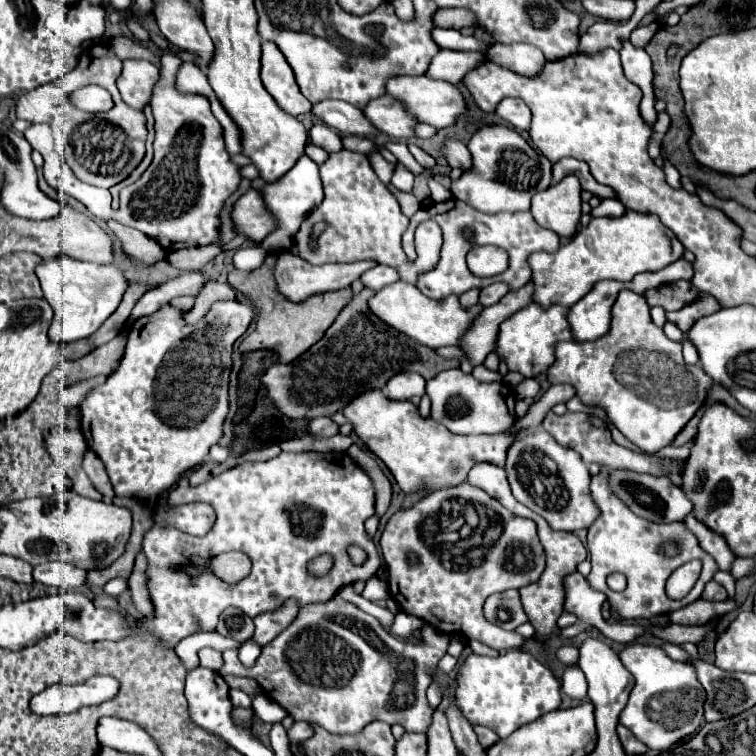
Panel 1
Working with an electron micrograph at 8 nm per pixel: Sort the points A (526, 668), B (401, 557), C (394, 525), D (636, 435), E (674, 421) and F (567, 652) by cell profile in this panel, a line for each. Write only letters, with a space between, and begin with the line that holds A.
A
B C
D E
F

